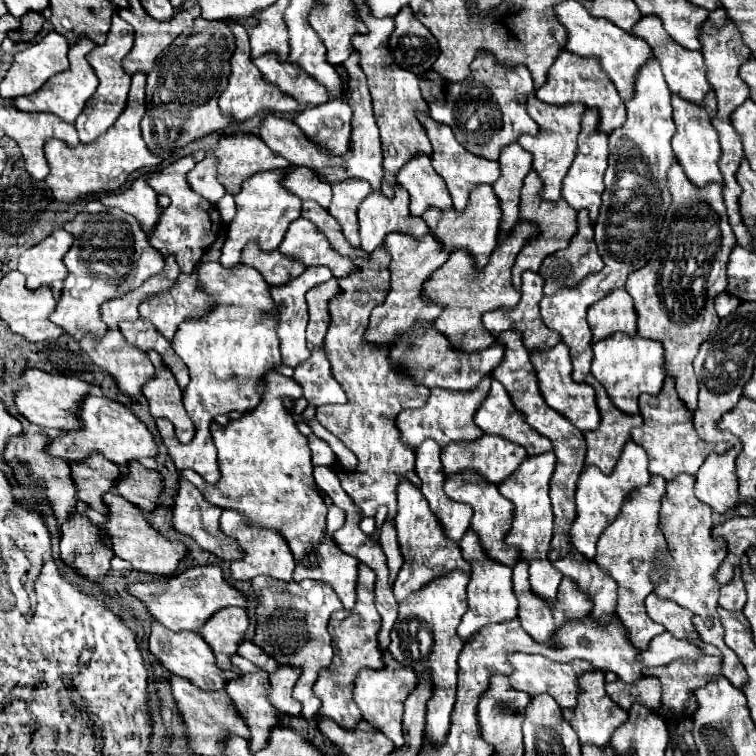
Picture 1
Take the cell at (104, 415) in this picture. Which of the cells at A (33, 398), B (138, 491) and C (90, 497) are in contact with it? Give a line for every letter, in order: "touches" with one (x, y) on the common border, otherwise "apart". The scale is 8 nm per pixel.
A: touches (78, 414)
B: touches (129, 463)
C: touches (101, 456)

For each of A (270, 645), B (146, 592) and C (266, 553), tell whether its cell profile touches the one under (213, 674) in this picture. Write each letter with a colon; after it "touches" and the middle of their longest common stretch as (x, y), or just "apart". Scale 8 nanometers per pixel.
A: apart
B: touches (173, 629)
C: apart

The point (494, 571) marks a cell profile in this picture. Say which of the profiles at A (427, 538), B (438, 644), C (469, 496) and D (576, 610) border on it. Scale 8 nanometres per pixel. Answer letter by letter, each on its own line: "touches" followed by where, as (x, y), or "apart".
A: touches (464, 557)
B: touches (465, 611)
C: touches (485, 551)
D: touches (514, 592)

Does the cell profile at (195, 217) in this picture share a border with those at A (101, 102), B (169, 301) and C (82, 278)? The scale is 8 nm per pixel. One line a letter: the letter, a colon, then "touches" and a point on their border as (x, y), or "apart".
A: apart
B: touches (189, 273)
C: touches (154, 247)

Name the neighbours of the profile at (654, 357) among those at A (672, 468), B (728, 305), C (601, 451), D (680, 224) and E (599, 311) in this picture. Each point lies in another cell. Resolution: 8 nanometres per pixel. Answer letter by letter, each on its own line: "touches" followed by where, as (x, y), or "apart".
A: touches (650, 394)
B: apart
C: touches (609, 397)
D: touches (662, 347)
E: touches (616, 333)

